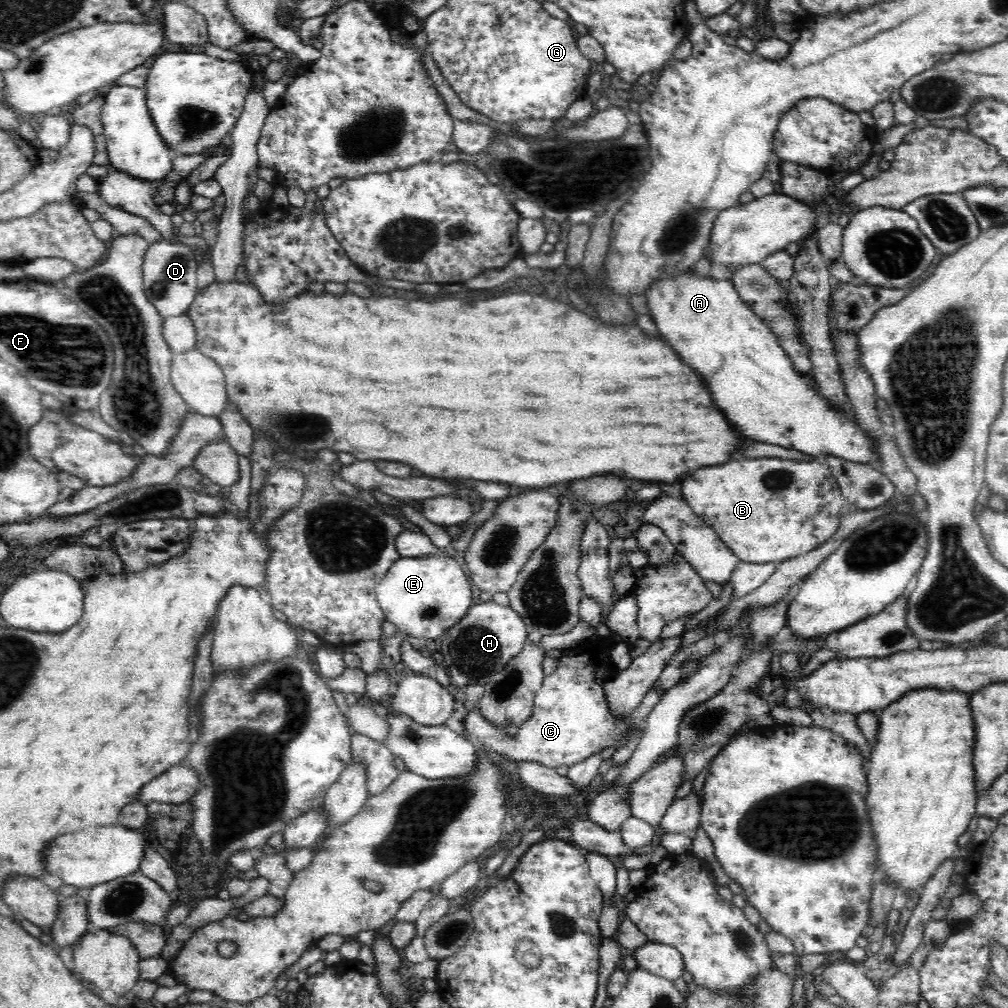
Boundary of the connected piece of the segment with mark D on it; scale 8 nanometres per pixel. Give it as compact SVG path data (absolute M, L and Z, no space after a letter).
M164 238L150 243L143 258L143 287L148 300L158 309L162 318L185 314L190 308L197 295L196 270L198 263L194 259L192 247L180 241L168 241Z

